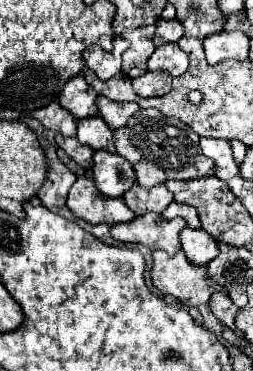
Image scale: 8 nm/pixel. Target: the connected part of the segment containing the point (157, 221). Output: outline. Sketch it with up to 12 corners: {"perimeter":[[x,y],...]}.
{"perimeter":[[145,213],[111,225],[119,243],[177,253],[185,221]]}

